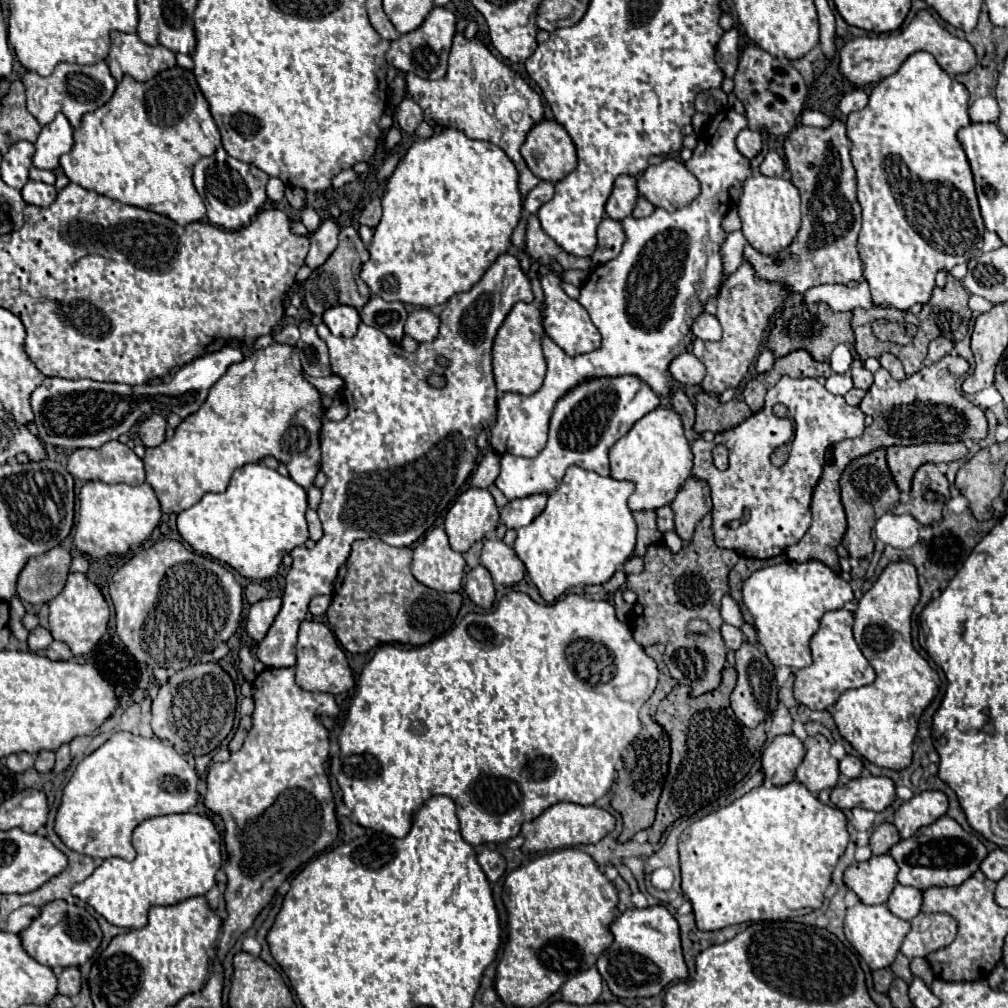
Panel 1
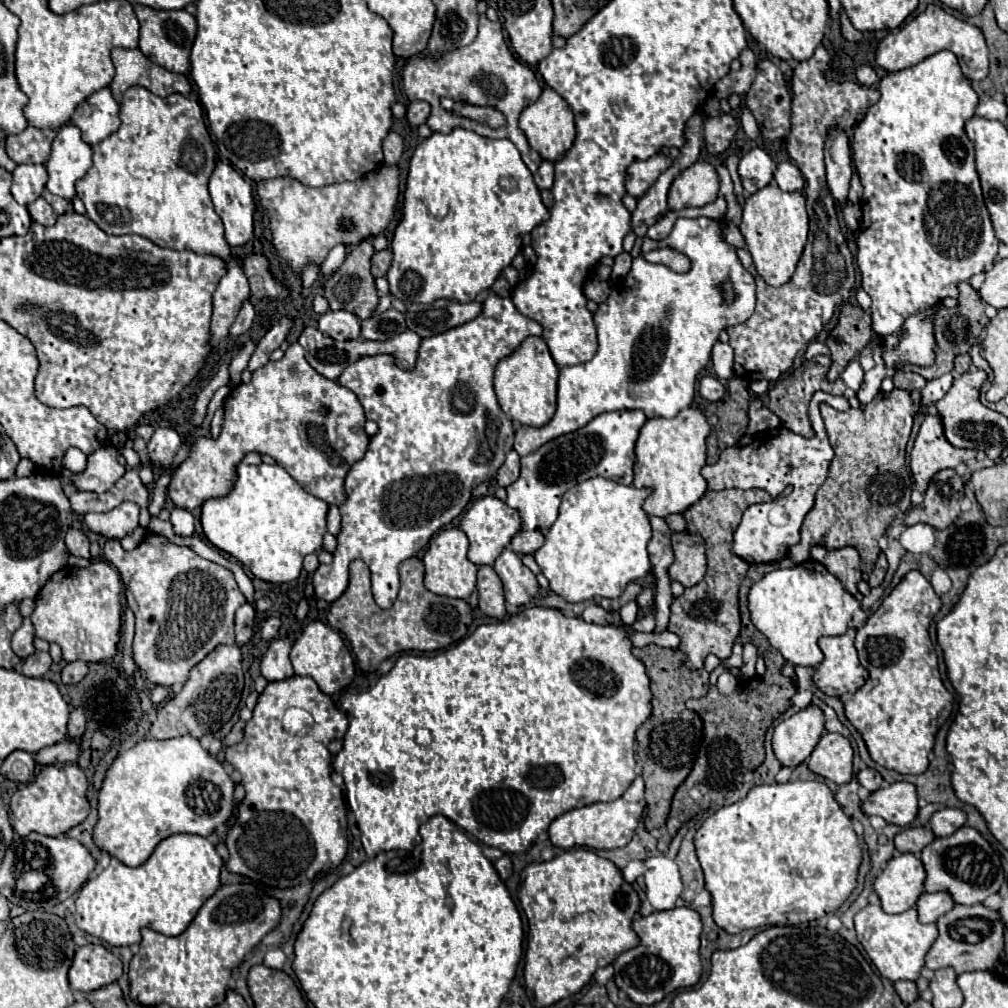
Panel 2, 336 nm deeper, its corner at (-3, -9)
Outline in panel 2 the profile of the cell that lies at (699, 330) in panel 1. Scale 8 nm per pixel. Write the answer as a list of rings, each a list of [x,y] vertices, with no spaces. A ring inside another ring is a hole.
[[[716,343],[712,349],[712,363],[714,363],[714,371],[720,379],[730,379],[734,375],[734,351],[728,343]]]

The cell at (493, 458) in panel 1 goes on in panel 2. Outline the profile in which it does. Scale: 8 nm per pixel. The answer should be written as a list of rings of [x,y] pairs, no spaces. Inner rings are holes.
[[[512,449],[512,451],[506,455],[504,465],[500,467],[496,481],[498,481],[500,487],[508,487],[510,483],[514,483],[514,481],[518,479],[518,475],[520,475],[520,455]]]

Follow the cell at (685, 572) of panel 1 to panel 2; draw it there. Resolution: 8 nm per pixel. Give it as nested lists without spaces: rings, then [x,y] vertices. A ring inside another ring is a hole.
[[[722,489],[722,491],[706,491],[704,493],[704,499],[700,499],[698,503],[694,503],[686,513],[686,523],[688,523],[688,531],[690,533],[698,533],[702,539],[704,539],[704,545],[706,545],[706,557],[708,557],[708,571],[706,571],[706,577],[690,587],[690,589],[684,589],[684,595],[674,599],[672,603],[672,613],[670,613],[670,623],[668,623],[668,631],[676,633],[680,637],[680,651],[686,653],[688,661],[686,665],[690,669],[702,669],[704,667],[704,659],[706,655],[714,653],[718,659],[728,659],[730,653],[732,653],[732,645],[736,643],[738,639],[738,633],[740,633],[740,611],[738,611],[738,589],[740,589],[740,583],[748,571],[748,563],[736,555],[732,555],[730,551],[730,545],[732,545],[732,535],[734,535],[734,529],[740,525],[740,519],[742,519],[742,513],[746,511],[746,507],[754,505],[754,503],[764,503],[764,501],[770,501],[770,495],[762,489]]]

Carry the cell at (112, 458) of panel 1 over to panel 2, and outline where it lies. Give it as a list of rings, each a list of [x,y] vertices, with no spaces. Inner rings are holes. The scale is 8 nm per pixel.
[[[102,447],[88,457],[88,465],[82,473],[74,475],[72,471],[62,471],[60,481],[64,487],[74,485],[76,491],[94,491],[104,493],[108,491],[122,475],[124,467],[118,463],[118,453],[114,447]]]

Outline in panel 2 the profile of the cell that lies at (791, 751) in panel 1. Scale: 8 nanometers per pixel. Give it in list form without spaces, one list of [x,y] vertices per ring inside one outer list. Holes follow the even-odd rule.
[[[816,705],[780,721],[772,735],[772,747],[784,767],[794,769],[810,757],[824,731],[824,713]]]

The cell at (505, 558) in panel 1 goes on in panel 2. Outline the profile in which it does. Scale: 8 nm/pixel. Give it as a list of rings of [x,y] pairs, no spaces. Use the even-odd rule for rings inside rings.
[[[506,547],[500,553],[500,557],[494,563],[494,569],[504,583],[508,603],[524,607],[536,597],[540,589],[536,575],[522,563],[522,559],[510,547]]]

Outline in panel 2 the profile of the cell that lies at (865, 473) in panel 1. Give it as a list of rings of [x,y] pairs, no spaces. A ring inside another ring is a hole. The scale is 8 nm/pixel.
[[[894,389],[890,393],[878,393],[870,403],[858,409],[842,413],[830,405],[820,405],[820,413],[834,449],[834,461],[826,483],[818,489],[812,511],[802,523],[800,543],[788,549],[788,557],[794,563],[804,563],[810,559],[814,545],[822,545],[830,551],[850,545],[860,553],[862,573],[870,573],[880,553],[878,539],[886,533],[896,515],[910,509],[914,481],[906,469],[906,443],[912,431],[914,405],[910,393]]]

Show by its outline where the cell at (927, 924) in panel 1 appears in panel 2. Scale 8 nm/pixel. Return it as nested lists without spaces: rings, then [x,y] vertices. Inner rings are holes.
[[[982,903],[978,905],[956,905],[950,913],[942,915],[938,921],[938,939],[934,941],[932,949],[926,955],[926,969],[940,969],[940,967],[954,967],[958,975],[966,971],[980,971],[980,969],[998,969],[1004,965],[1004,921],[1000,911],[990,909]]]

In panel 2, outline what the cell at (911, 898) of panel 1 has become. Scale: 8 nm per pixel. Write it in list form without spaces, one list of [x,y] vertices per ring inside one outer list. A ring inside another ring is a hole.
[[[924,891],[916,903],[916,909],[918,909],[922,923],[934,923],[938,917],[948,913],[954,905],[956,905],[954,899],[946,891],[940,891],[940,893],[926,893]]]

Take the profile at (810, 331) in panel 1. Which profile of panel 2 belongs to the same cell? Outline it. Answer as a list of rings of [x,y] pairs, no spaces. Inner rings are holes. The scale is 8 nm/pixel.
[[[844,303],[840,309],[838,325],[826,339],[832,355],[832,367],[828,371],[830,381],[836,381],[842,375],[842,369],[846,369],[846,365],[860,355],[860,351],[870,343],[872,333],[870,313],[866,313],[858,305]]]

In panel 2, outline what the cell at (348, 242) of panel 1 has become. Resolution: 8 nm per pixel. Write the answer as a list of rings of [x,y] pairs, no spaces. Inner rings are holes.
[[[362,241],[360,245],[356,245],[344,259],[342,267],[326,279],[324,283],[324,297],[330,303],[330,309],[344,309],[350,311],[354,315],[358,315],[360,319],[368,319],[372,315],[372,311],[378,305],[378,291],[374,285],[374,277],[370,273],[370,265],[372,265],[372,255],[374,255],[374,247],[370,241]]]

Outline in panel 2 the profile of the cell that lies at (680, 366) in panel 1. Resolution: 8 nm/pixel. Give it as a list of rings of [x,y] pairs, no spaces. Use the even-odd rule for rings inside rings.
[[[706,375],[700,381],[700,395],[706,401],[720,401],[726,395],[726,385],[720,379],[716,379],[712,375]]]

